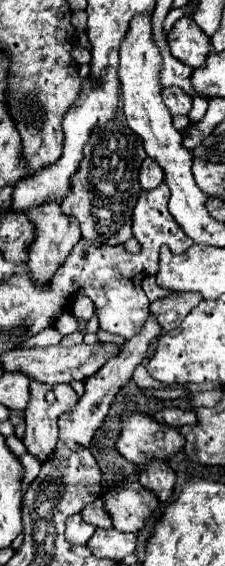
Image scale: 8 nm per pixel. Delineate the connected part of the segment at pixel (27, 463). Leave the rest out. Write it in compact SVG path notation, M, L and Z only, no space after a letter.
M28 453L22 455L20 461L24 468L23 494L25 494L30 483L39 475L41 466L37 458Z

